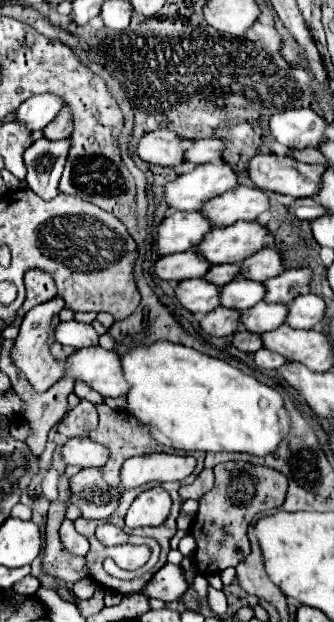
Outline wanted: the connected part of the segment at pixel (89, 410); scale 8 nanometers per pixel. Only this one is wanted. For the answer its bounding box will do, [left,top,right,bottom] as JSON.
[58,400,98,438]

